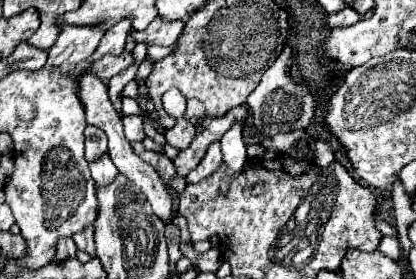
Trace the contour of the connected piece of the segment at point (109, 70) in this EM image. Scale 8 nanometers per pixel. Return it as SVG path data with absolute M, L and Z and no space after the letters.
M124 50L124 52L118 54L118 56L110 56L110 54L104 56L100 62L96 62L96 64L92 66L92 72L94 72L98 78L102 78L102 82L108 82L114 74L118 74L118 72L130 68L132 64L134 64L134 54L128 52L128 50Z

